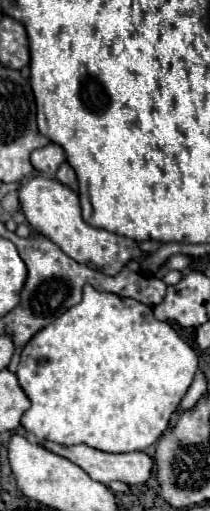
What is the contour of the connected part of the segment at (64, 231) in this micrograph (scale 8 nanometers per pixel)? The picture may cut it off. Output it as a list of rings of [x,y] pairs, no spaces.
[[[43,176],[31,178],[29,182],[19,186],[17,194],[19,194],[21,212],[25,214],[27,222],[33,226],[33,230],[37,230],[39,234],[53,240],[65,254],[69,254],[77,262],[91,264],[91,268],[113,276],[127,264],[127,260],[141,256],[141,250],[137,248],[137,244],[133,240],[127,240],[125,236],[119,236],[115,232],[87,224],[81,216],[77,192],[69,190],[59,180],[55,180],[55,178],[49,180]]]

